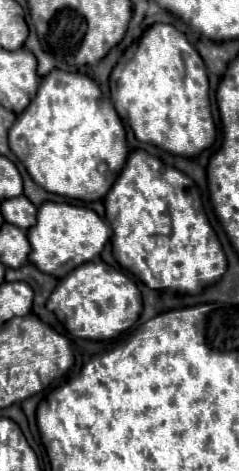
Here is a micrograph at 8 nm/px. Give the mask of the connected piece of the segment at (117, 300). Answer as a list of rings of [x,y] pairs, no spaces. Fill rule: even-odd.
[[[85,262],[67,274],[47,300],[47,310],[53,312],[69,334],[87,340],[109,340],[129,330],[141,314],[141,292],[123,272],[105,262]]]

